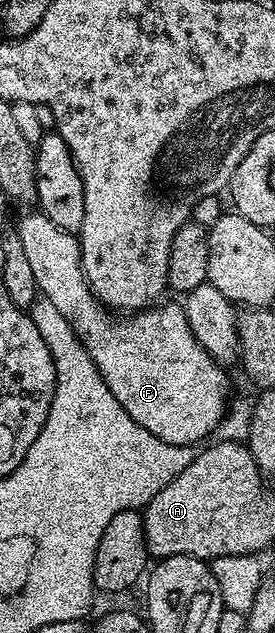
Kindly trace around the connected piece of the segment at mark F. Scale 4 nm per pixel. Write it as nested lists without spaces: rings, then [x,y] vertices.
[[[41,213],[20,215],[23,216],[19,219],[17,234],[21,237],[21,246],[33,268],[36,288],[42,298],[53,301],[53,305],[61,309],[61,317],[73,325],[77,337],[85,345],[89,357],[93,357],[113,397],[121,401],[125,413],[129,413],[133,421],[169,445],[195,447],[204,442],[202,439],[206,435],[214,436],[223,416],[227,414],[229,396],[232,394],[231,383],[223,372],[226,371],[224,364],[214,359],[194,336],[193,329],[187,323],[184,304],[163,301],[142,311],[116,313],[91,292],[91,285],[83,272],[83,251],[78,238],[72,232],[53,225],[53,221]]]

